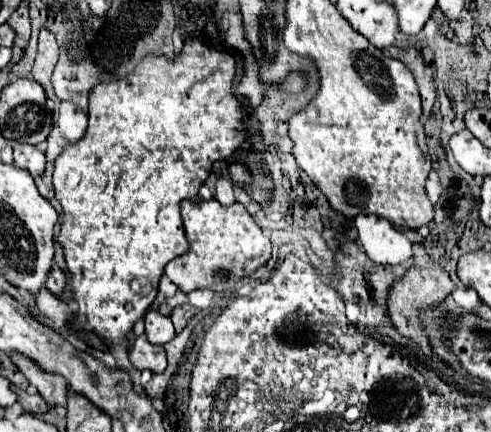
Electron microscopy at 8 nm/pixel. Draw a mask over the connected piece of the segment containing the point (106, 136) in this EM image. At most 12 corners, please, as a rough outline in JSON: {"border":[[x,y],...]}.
{"border":[[187,38],[89,94],[55,160],[73,332],[119,342],[249,136]]}

